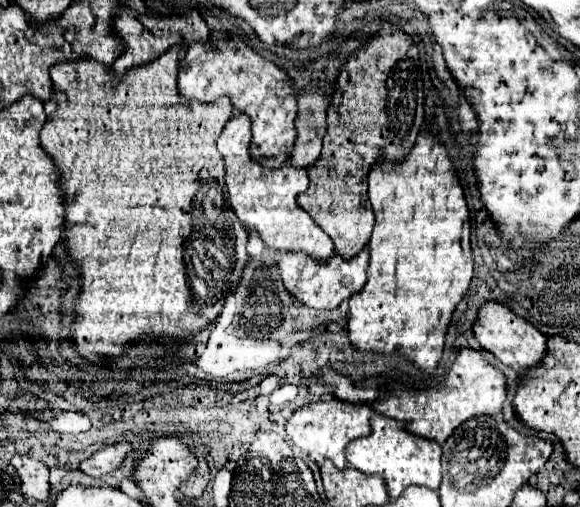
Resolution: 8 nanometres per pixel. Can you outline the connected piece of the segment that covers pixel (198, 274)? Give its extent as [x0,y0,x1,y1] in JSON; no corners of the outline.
[40,44,248,362]

